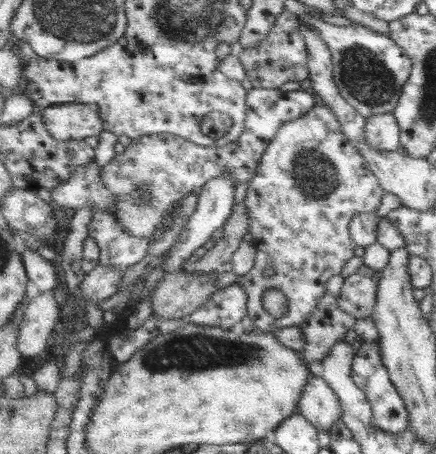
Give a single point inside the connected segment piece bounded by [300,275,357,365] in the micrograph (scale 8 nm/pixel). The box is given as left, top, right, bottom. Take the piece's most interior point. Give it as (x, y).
(326, 326)

